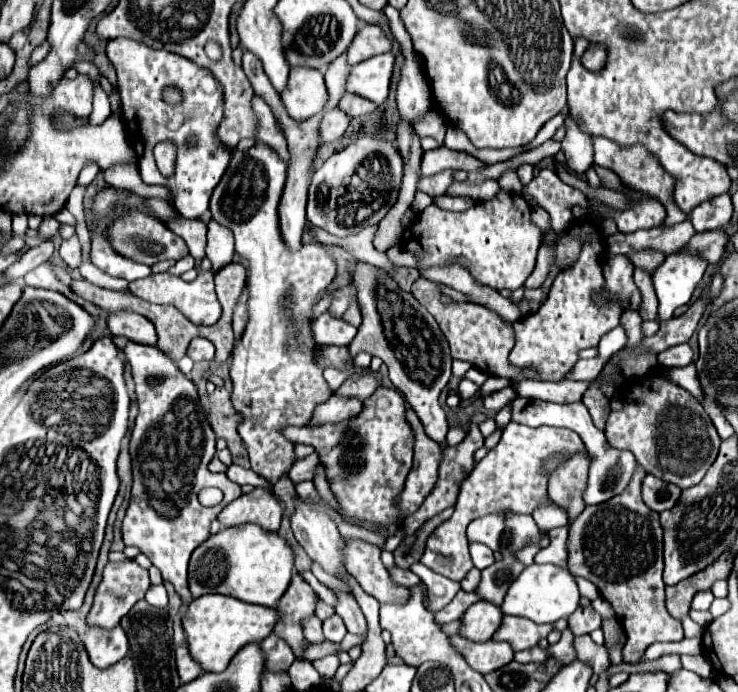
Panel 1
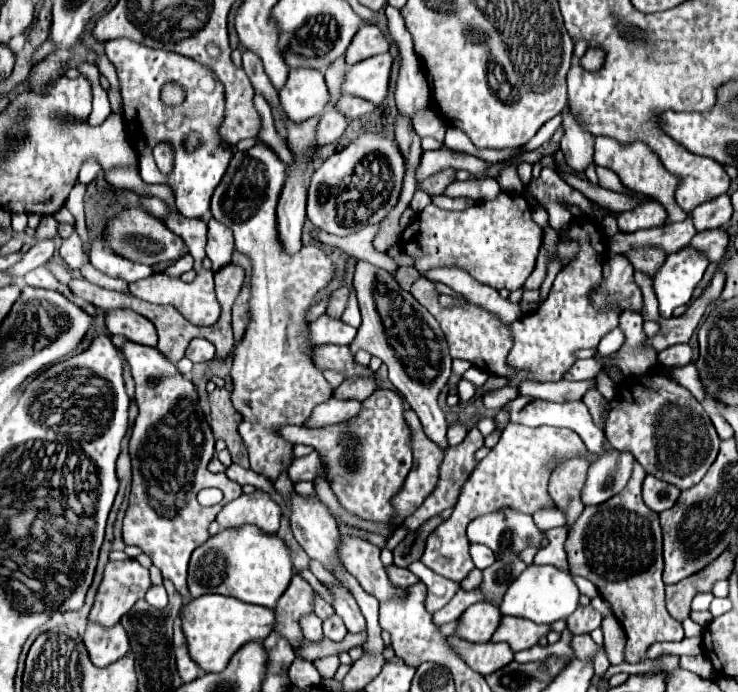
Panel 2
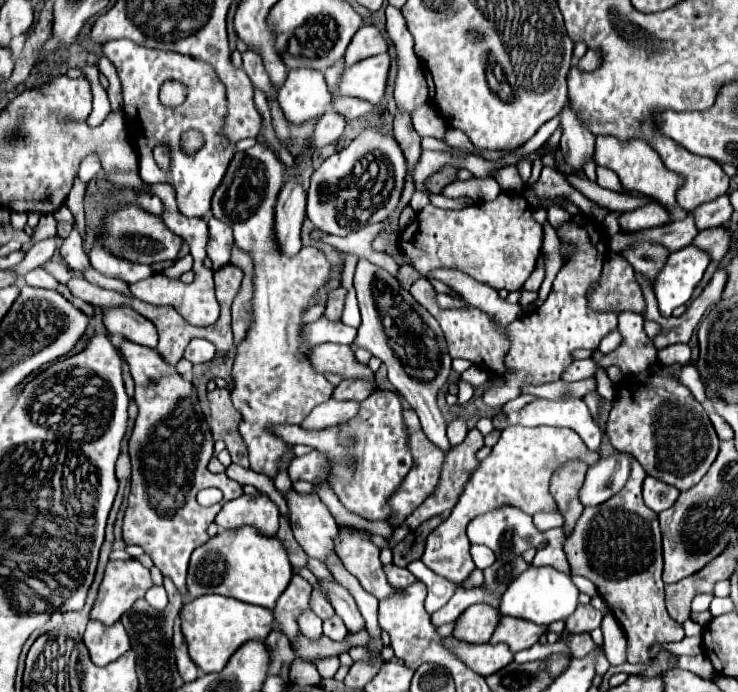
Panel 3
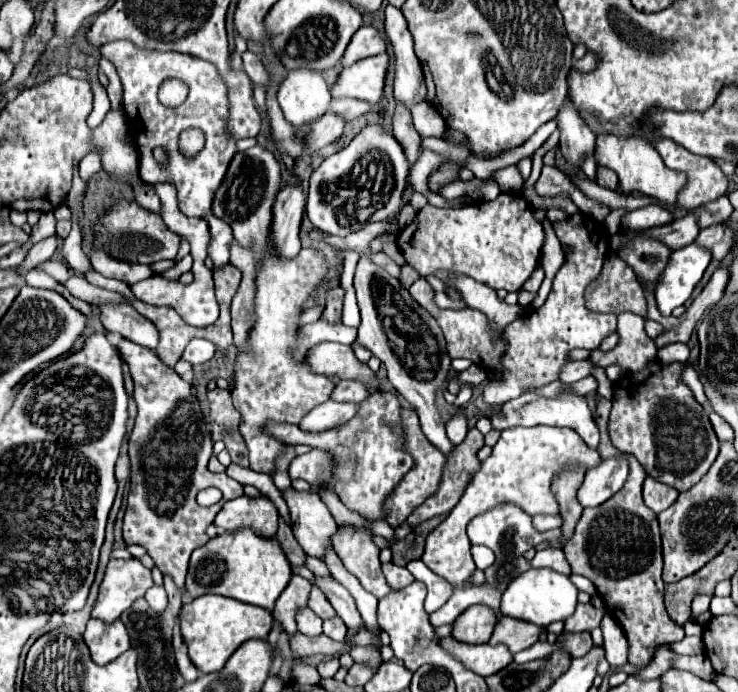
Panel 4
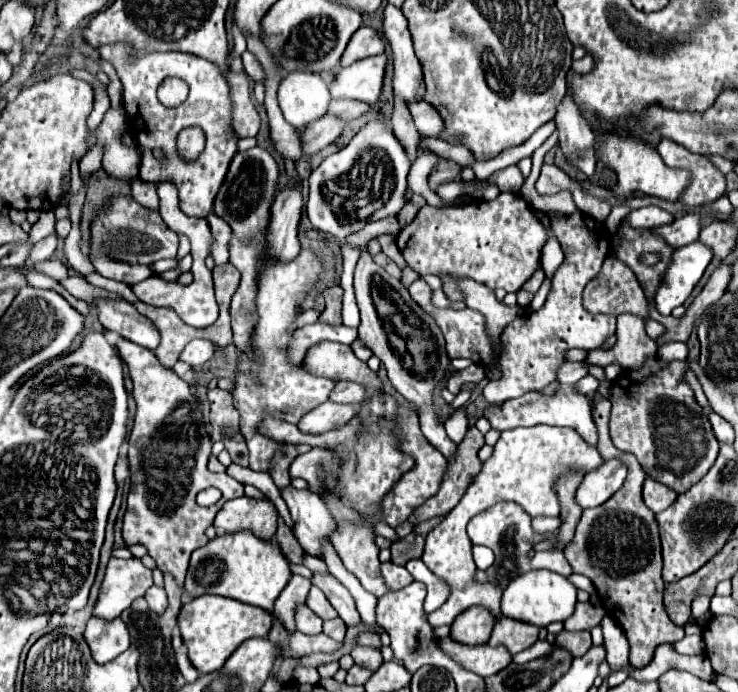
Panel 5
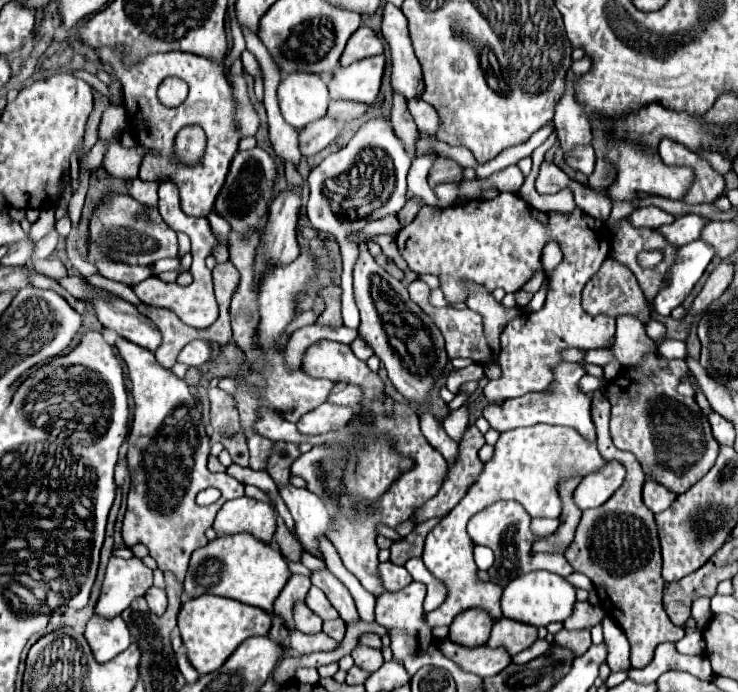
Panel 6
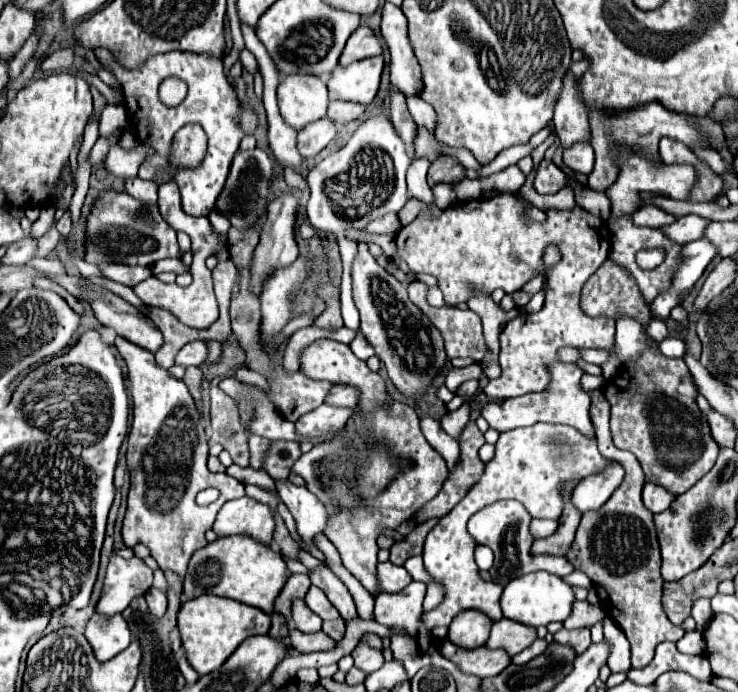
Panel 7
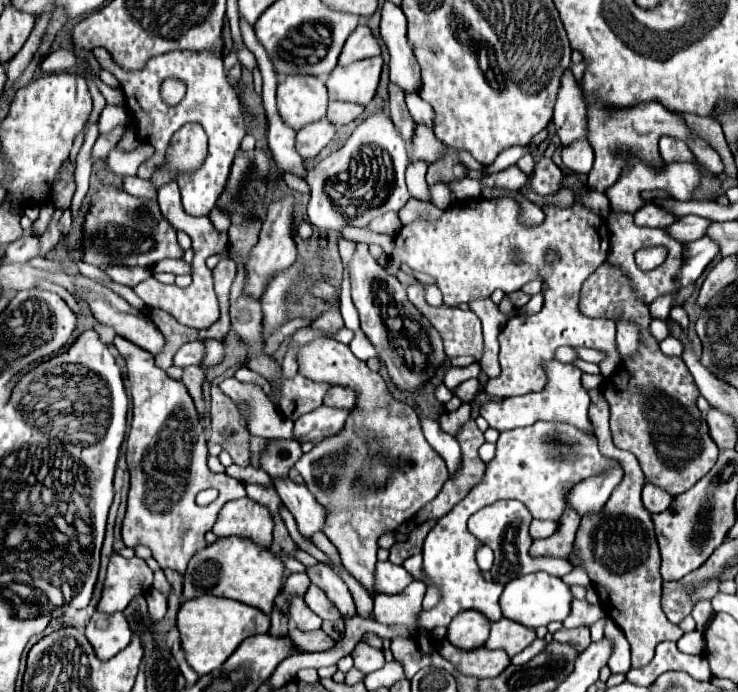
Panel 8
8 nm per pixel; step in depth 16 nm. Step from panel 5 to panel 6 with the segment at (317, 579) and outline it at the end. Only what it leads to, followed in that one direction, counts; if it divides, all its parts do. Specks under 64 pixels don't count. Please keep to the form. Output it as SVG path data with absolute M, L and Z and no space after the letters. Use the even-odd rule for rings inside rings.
M328 568L326 570L314 570L310 580L314 586L318 586L328 596L328 600L338 610L338 614L344 622L356 622L360 618L348 588Z

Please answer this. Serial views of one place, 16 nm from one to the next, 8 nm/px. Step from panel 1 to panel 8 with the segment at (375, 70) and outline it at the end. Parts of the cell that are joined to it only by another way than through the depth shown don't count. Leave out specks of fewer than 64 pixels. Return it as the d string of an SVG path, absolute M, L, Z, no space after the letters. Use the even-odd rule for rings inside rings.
M366 58L348 66L336 66L326 80L330 100L344 100L366 106L378 88L382 58Z

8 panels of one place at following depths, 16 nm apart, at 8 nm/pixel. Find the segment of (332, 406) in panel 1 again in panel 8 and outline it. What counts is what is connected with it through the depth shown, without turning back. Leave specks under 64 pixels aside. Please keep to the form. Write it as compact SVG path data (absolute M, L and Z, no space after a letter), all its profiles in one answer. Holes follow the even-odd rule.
M320 406L320 408L300 416L300 420L294 422L294 432L296 432L296 436L300 436L300 442L306 442L306 440L314 442L318 438L340 432L348 414L350 414L348 410Z

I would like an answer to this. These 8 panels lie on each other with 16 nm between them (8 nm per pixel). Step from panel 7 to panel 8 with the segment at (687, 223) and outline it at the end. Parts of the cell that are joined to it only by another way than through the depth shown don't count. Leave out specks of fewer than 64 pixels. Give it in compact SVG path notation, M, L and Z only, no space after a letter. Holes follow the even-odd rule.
M690 214L690 216L678 218L672 226L666 228L666 232L668 232L674 240L678 240L680 244L688 244L688 242L692 242L692 240L702 238L702 236L706 234L706 230L708 230L710 224L712 224L712 220Z

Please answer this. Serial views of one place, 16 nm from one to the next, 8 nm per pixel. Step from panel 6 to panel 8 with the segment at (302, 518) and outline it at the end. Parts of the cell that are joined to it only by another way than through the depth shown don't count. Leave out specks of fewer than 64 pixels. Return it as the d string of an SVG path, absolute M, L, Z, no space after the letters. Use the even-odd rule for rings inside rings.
M288 476L272 478L272 484L274 484L274 490L280 494L284 506L296 518L298 528L304 538L322 530L324 520L326 520L326 510L310 494L306 484L296 484Z

